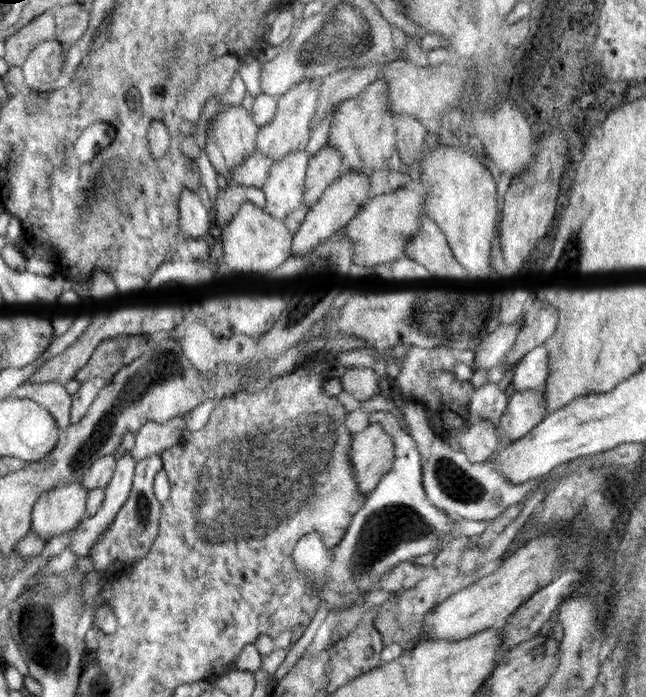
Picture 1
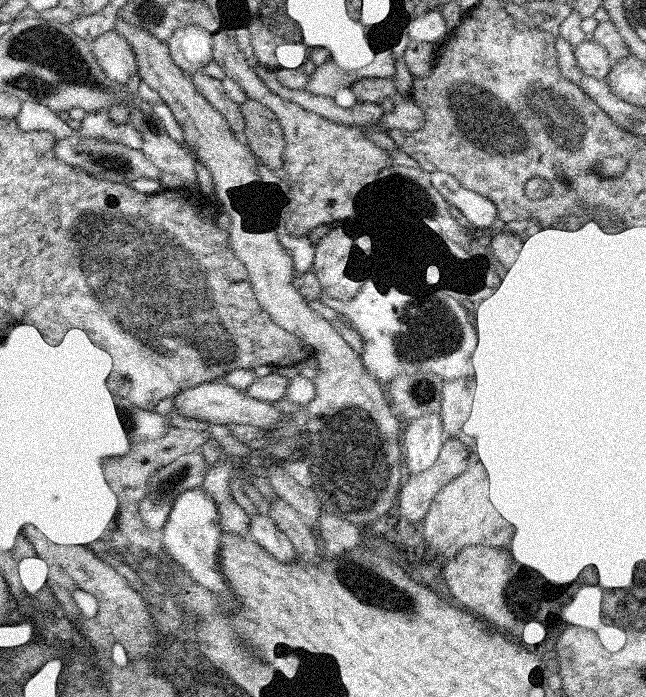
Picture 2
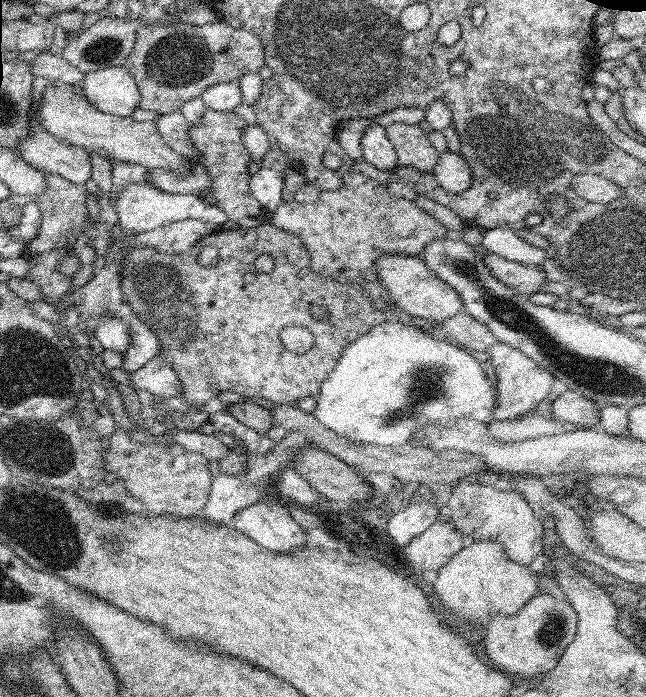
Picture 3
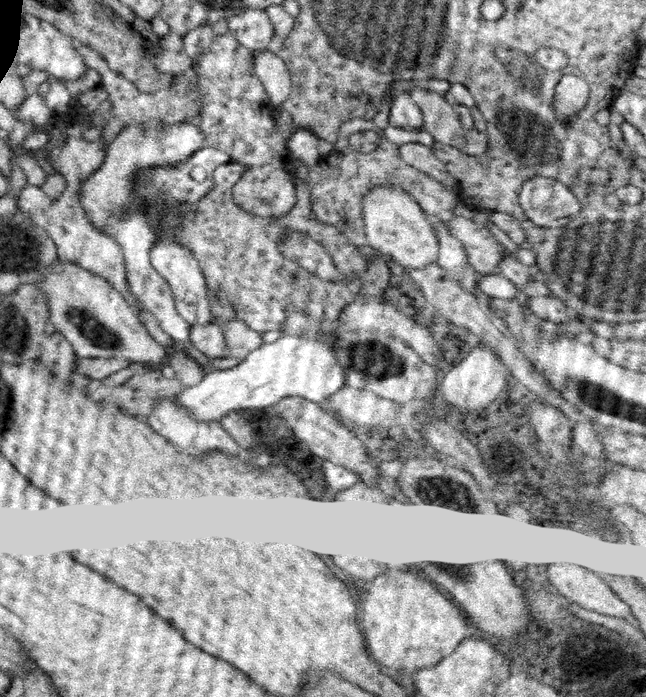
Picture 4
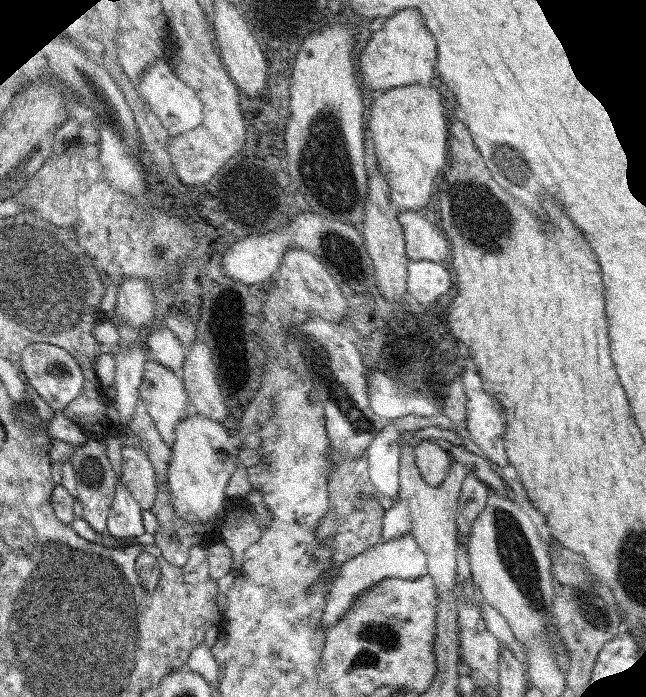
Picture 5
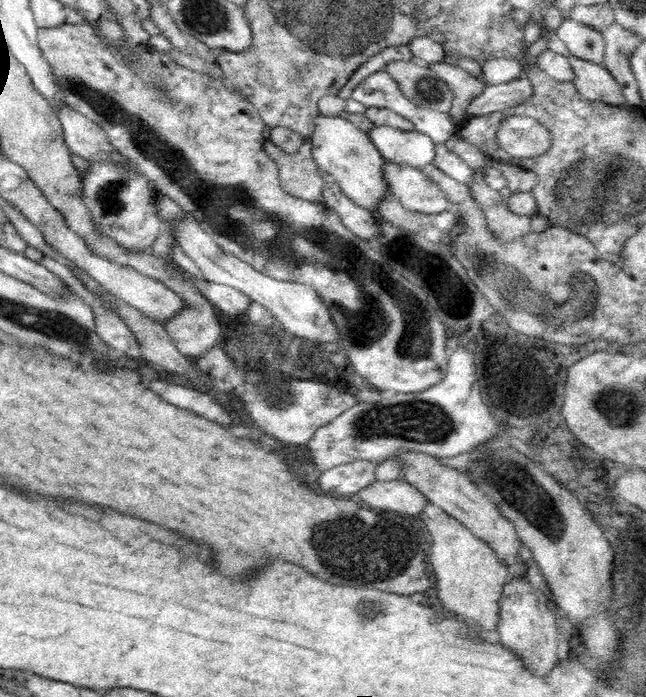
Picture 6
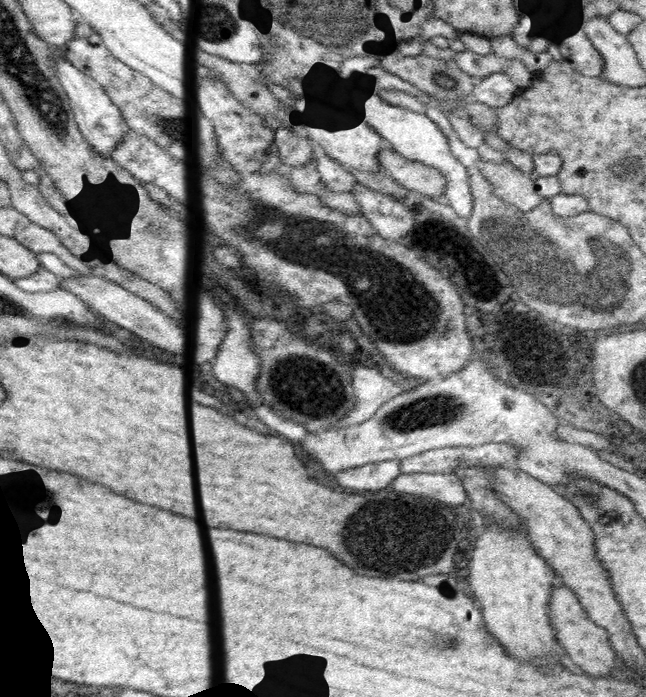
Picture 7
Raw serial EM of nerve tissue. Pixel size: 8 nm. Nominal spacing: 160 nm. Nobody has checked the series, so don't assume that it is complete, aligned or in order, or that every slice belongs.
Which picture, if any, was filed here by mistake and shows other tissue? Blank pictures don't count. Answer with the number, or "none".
none

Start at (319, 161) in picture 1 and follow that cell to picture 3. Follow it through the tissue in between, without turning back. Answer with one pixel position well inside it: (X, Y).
(569, 407)

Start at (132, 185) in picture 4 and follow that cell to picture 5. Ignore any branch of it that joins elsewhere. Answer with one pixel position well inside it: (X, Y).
(402, 556)

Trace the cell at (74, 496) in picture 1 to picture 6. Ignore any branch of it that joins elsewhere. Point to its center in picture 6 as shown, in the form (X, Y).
(47, 12)

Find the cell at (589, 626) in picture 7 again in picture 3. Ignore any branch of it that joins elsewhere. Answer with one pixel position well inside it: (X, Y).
(531, 642)

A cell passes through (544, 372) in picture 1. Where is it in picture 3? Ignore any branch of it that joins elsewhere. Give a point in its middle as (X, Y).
(271, 525)

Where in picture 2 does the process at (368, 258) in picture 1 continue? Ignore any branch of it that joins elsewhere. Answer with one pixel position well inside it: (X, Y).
(463, 408)

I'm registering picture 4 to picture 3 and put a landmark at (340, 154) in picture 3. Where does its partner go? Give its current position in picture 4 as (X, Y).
(357, 104)

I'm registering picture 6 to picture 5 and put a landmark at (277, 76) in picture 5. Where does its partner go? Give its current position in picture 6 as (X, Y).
(599, 502)

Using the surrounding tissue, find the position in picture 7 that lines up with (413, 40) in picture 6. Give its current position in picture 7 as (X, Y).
(415, 30)

